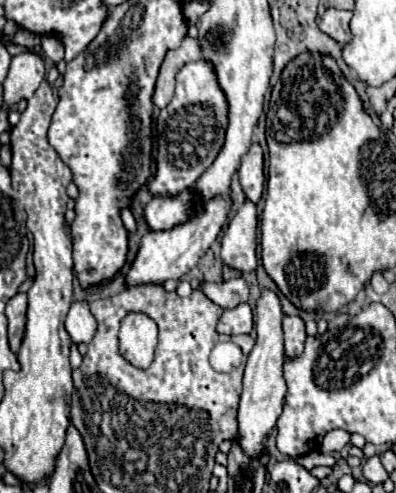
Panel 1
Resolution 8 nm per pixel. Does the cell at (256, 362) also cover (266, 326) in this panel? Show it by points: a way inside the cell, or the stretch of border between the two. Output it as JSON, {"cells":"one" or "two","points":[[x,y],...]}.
{"cells":"one","points":[[261,344]]}

